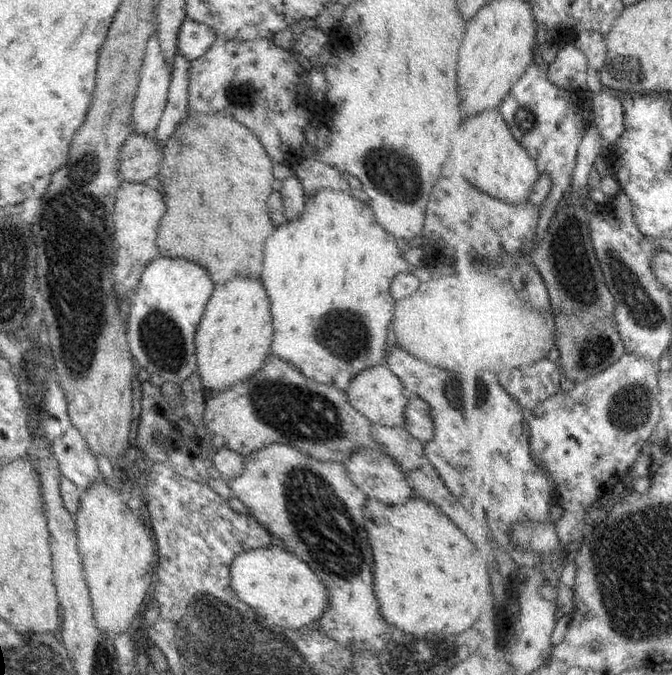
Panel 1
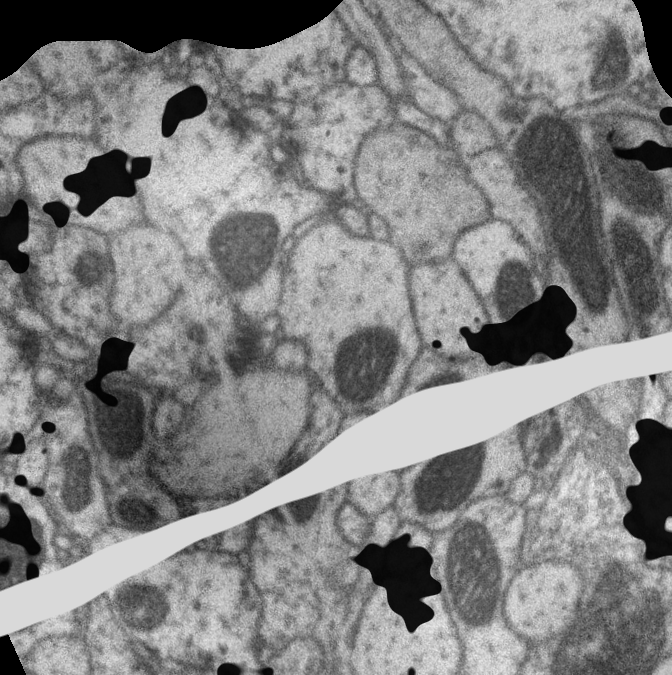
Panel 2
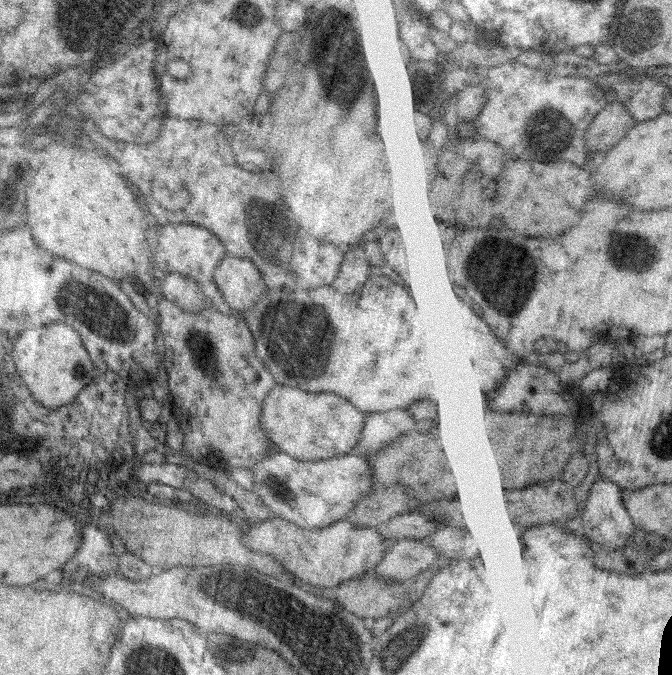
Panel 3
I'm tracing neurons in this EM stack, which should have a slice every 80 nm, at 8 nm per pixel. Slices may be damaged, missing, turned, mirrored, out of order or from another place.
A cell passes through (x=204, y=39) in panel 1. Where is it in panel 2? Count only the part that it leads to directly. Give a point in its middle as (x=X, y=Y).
(x=363, y=70)

